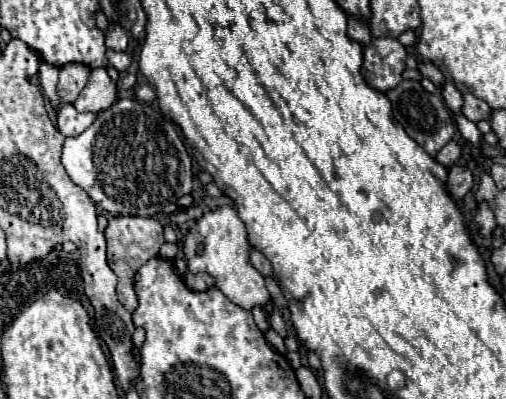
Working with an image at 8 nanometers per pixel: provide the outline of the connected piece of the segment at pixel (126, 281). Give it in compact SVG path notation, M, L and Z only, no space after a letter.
M109 216L109 224L105 230L107 238L107 262L111 270L117 274L119 284L117 284L117 296L119 302L133 312L137 308L137 296L135 296L135 272L151 258L159 254L159 248L165 242L163 236L163 226L155 218L143 218L143 216Z

